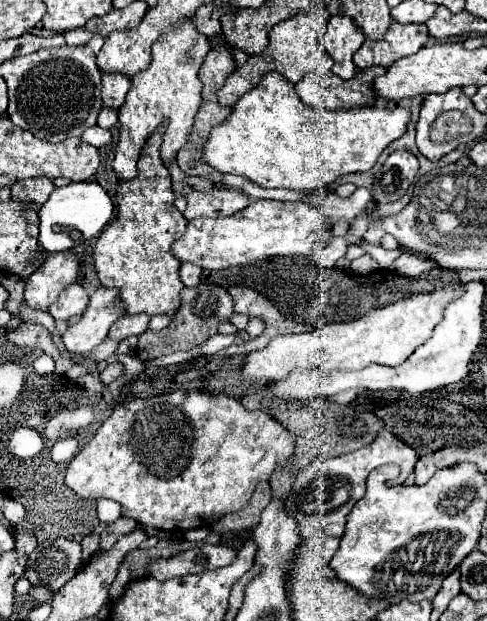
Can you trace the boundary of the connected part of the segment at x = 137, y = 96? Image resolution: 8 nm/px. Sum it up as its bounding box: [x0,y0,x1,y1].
[112,18,210,180]

